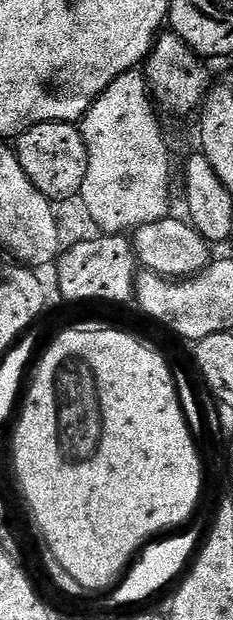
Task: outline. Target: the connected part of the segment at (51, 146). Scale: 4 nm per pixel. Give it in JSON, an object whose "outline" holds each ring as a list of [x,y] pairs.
{"outline":[[[45,122],[28,128],[16,139],[20,166],[36,189],[54,204],[77,199],[88,171],[88,150],[79,127],[72,122]]]}

